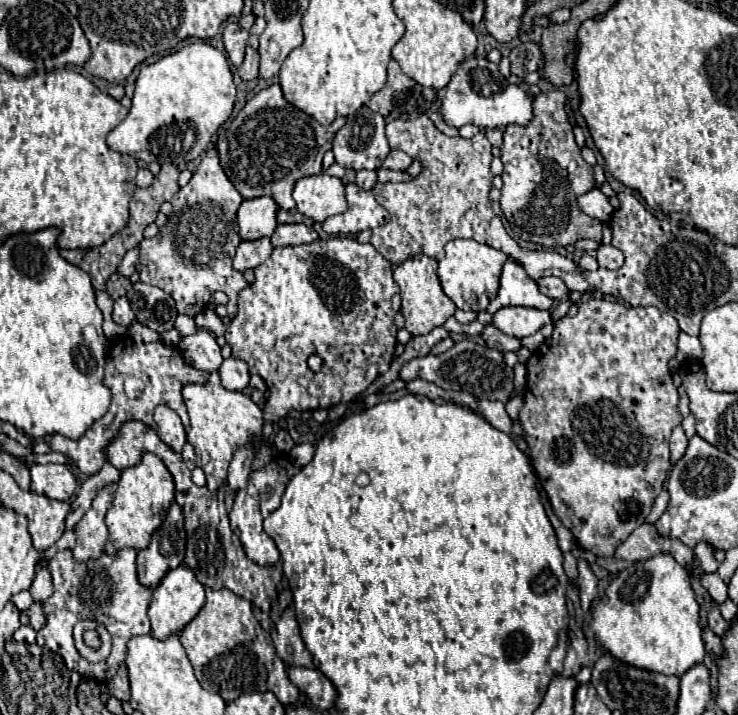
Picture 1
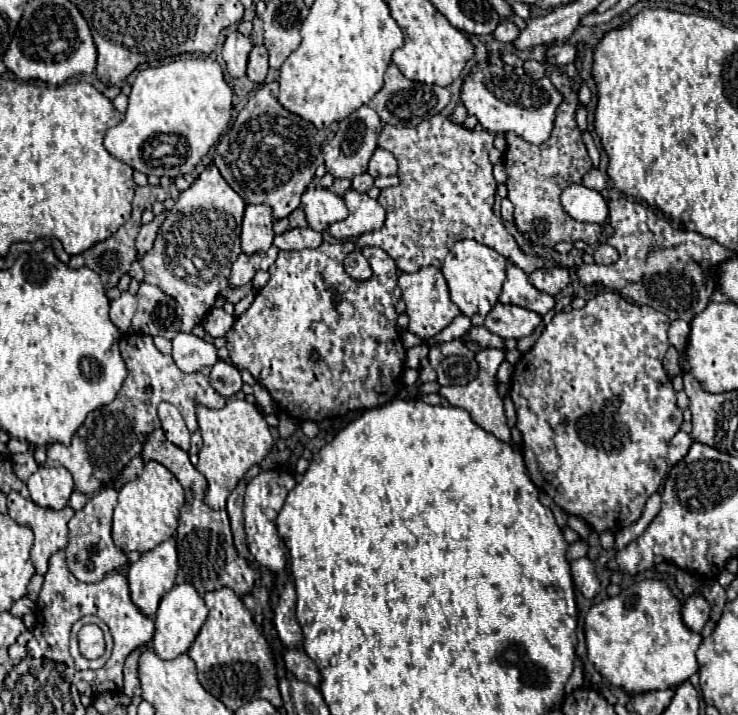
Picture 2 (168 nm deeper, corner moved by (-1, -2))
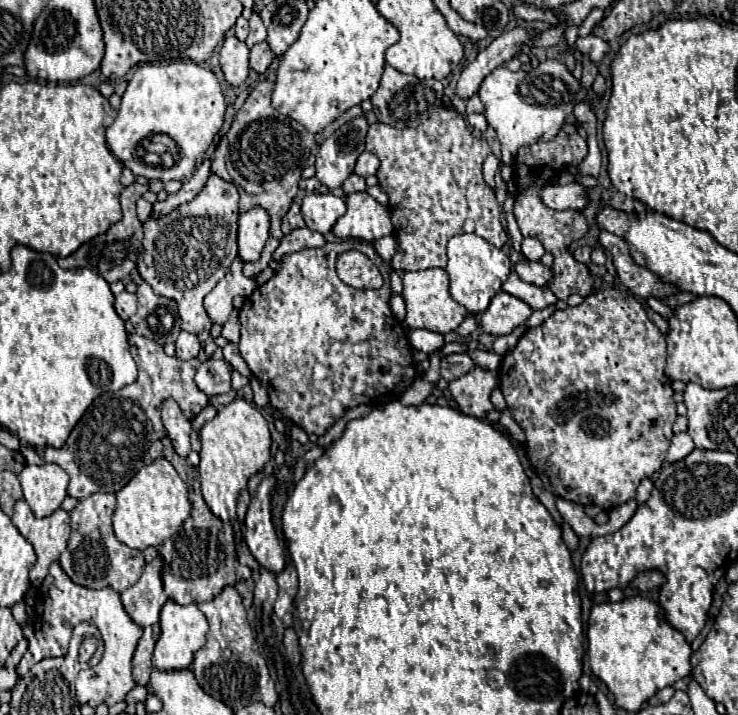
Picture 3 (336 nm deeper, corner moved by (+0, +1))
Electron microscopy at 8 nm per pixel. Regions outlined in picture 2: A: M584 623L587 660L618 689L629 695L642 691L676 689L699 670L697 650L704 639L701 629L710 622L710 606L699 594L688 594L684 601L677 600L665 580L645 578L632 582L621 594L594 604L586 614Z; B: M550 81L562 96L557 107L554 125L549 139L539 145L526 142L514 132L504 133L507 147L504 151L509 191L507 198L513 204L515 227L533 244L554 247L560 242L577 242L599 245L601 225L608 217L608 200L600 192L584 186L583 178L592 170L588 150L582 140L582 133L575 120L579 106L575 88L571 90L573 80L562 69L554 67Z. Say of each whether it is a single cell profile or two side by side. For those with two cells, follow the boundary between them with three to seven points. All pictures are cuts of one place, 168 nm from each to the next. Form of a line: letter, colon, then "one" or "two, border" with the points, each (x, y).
A: two, border (682, 601), (680, 610), (682, 621), (699, 633)
B: two, border (582, 183), (569, 185), (560, 194), (560, 204), (574, 219), (600, 225)

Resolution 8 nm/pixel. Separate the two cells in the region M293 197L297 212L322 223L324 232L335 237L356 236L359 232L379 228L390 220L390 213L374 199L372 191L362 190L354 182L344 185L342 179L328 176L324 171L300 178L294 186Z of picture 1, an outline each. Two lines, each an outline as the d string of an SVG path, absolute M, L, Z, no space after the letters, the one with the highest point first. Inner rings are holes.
M324 171L300 178L294 186L293 197L297 212L314 222L324 223L327 218L343 214L348 208L342 179L328 176Z
M353 182L345 185L345 196L348 203L346 212L329 217L321 224L327 234L356 236L389 222L390 213L374 199L372 191L362 190Z

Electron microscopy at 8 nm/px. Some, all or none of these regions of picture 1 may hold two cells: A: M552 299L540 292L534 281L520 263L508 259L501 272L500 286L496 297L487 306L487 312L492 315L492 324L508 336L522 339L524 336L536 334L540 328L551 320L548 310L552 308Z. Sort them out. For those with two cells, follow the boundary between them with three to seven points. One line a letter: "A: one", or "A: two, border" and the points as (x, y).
A: two, border (547, 310), (521, 305), (506, 305), (496, 309), (491, 314)

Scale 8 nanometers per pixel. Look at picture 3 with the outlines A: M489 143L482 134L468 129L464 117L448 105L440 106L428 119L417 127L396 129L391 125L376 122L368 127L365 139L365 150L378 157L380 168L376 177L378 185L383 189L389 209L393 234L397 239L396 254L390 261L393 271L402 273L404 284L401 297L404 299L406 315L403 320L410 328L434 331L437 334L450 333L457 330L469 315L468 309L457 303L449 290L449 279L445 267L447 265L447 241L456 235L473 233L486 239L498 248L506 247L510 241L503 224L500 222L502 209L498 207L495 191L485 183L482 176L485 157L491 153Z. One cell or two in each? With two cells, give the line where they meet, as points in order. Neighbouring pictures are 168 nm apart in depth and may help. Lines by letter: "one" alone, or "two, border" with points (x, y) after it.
A: two, border (444, 268), (431, 267), (420, 270), (407, 270), (402, 273)

